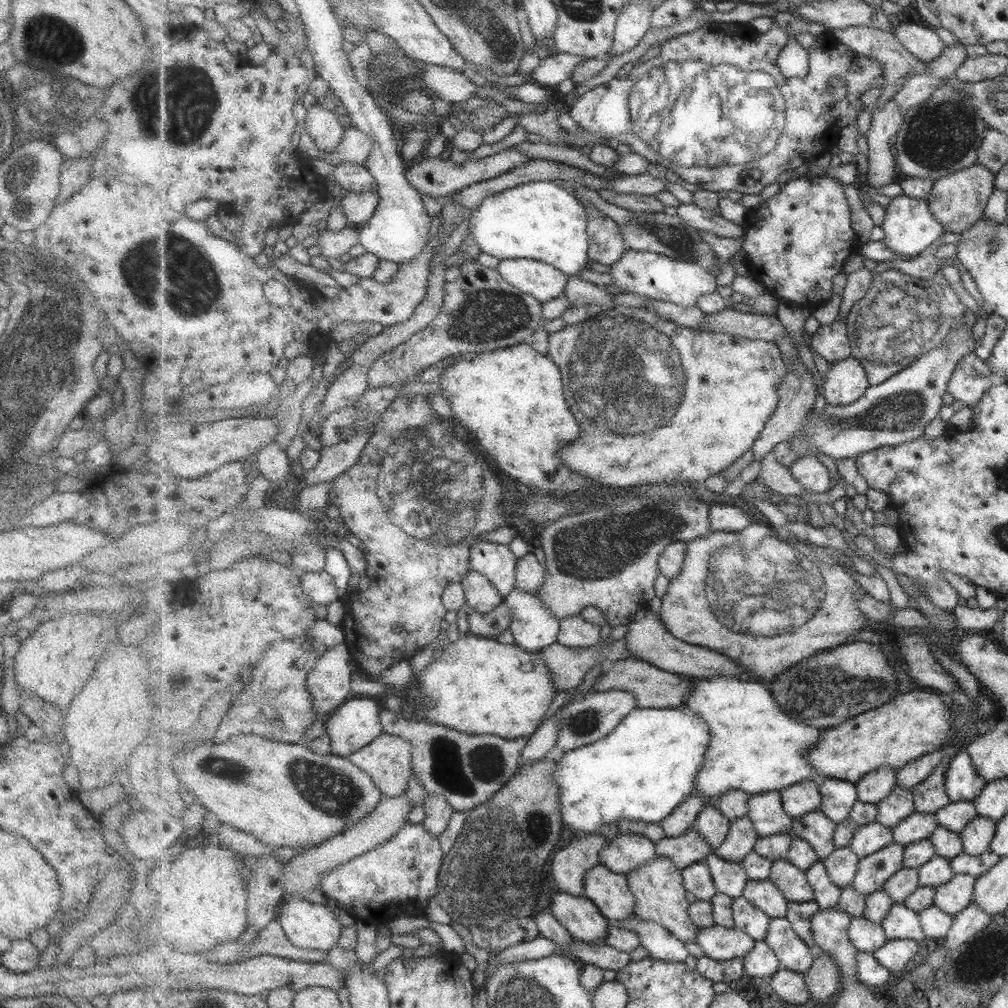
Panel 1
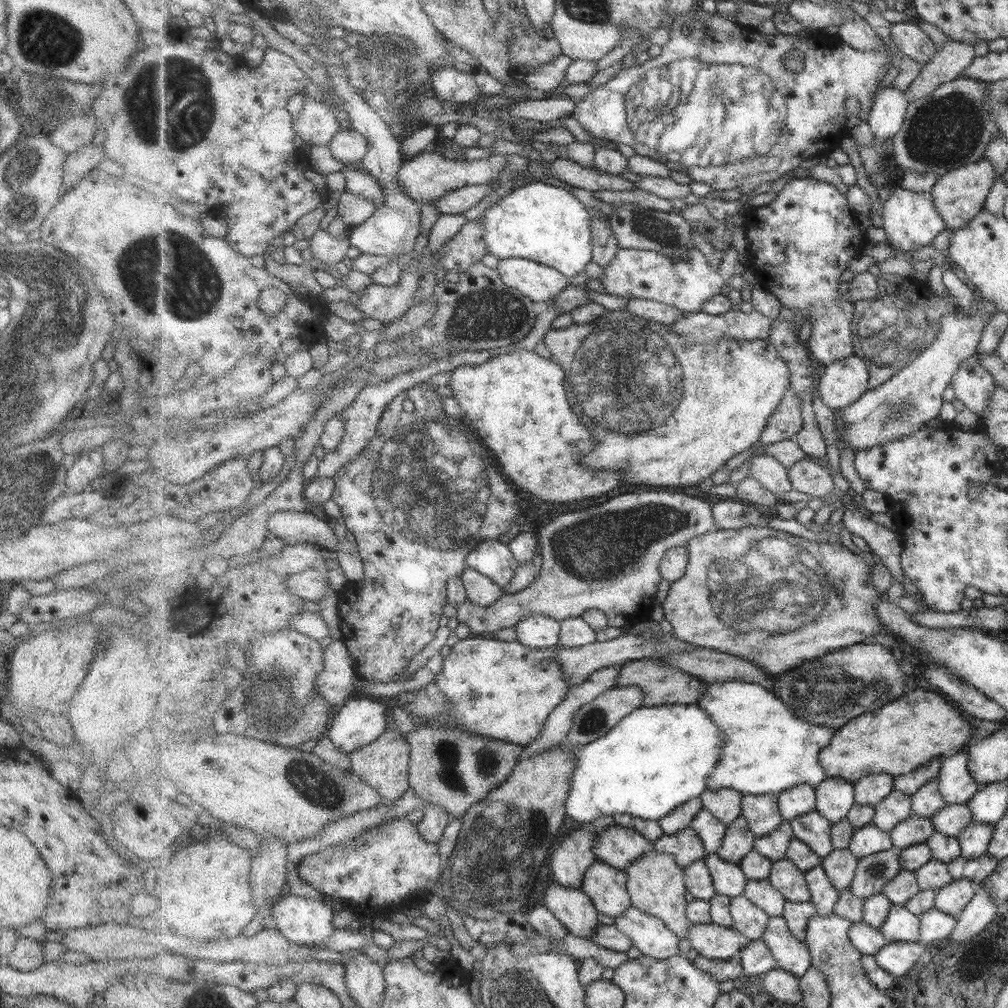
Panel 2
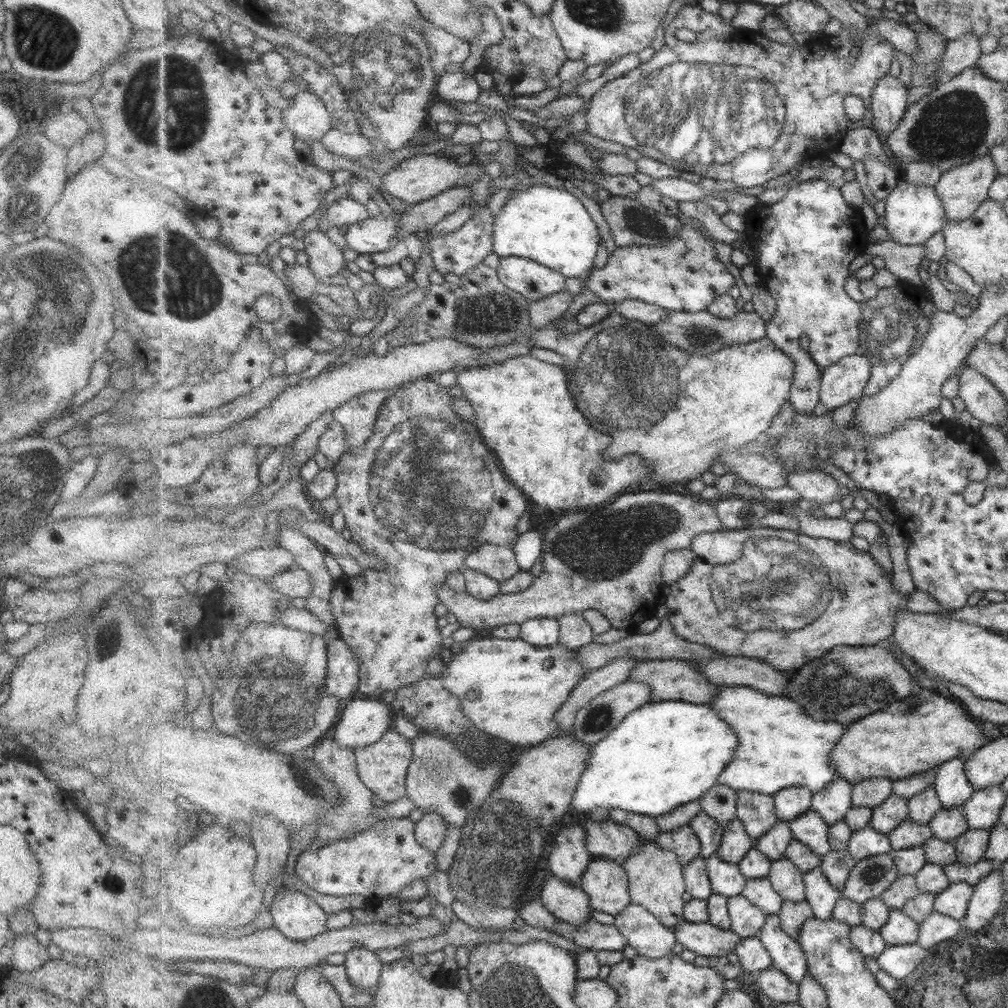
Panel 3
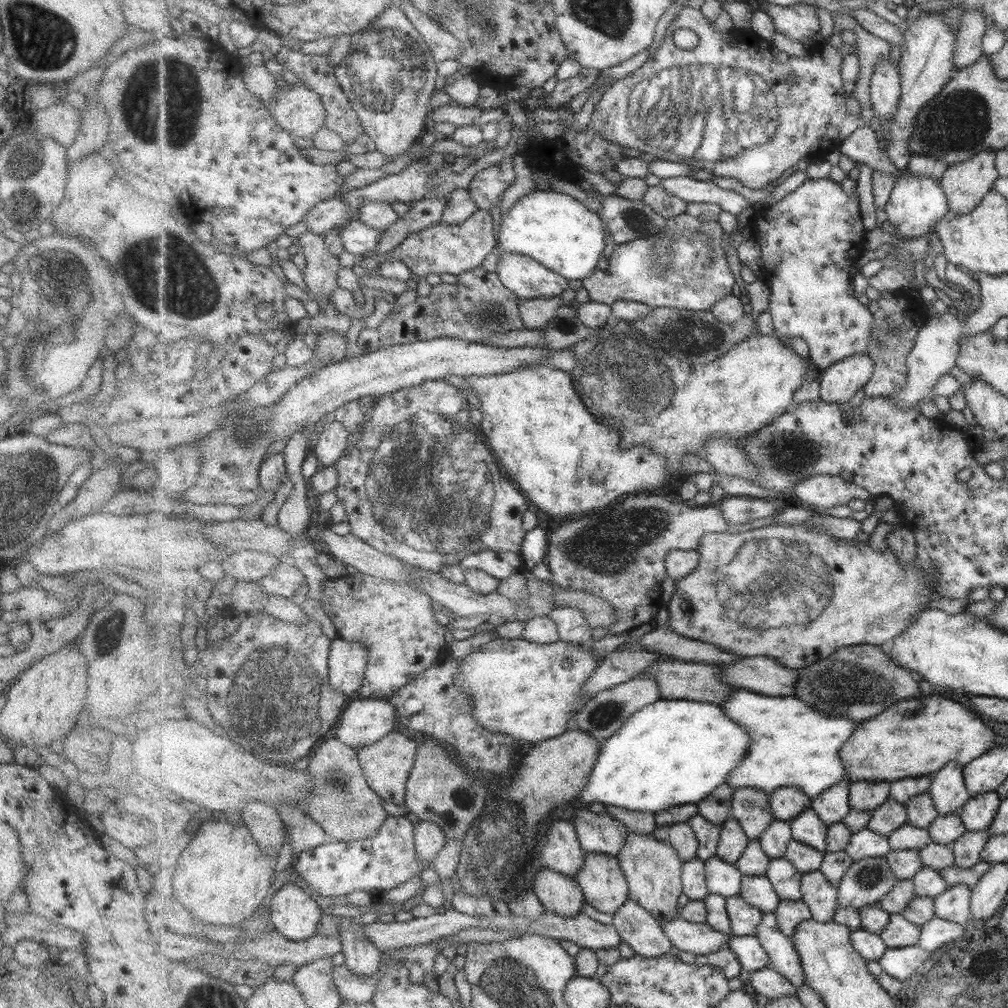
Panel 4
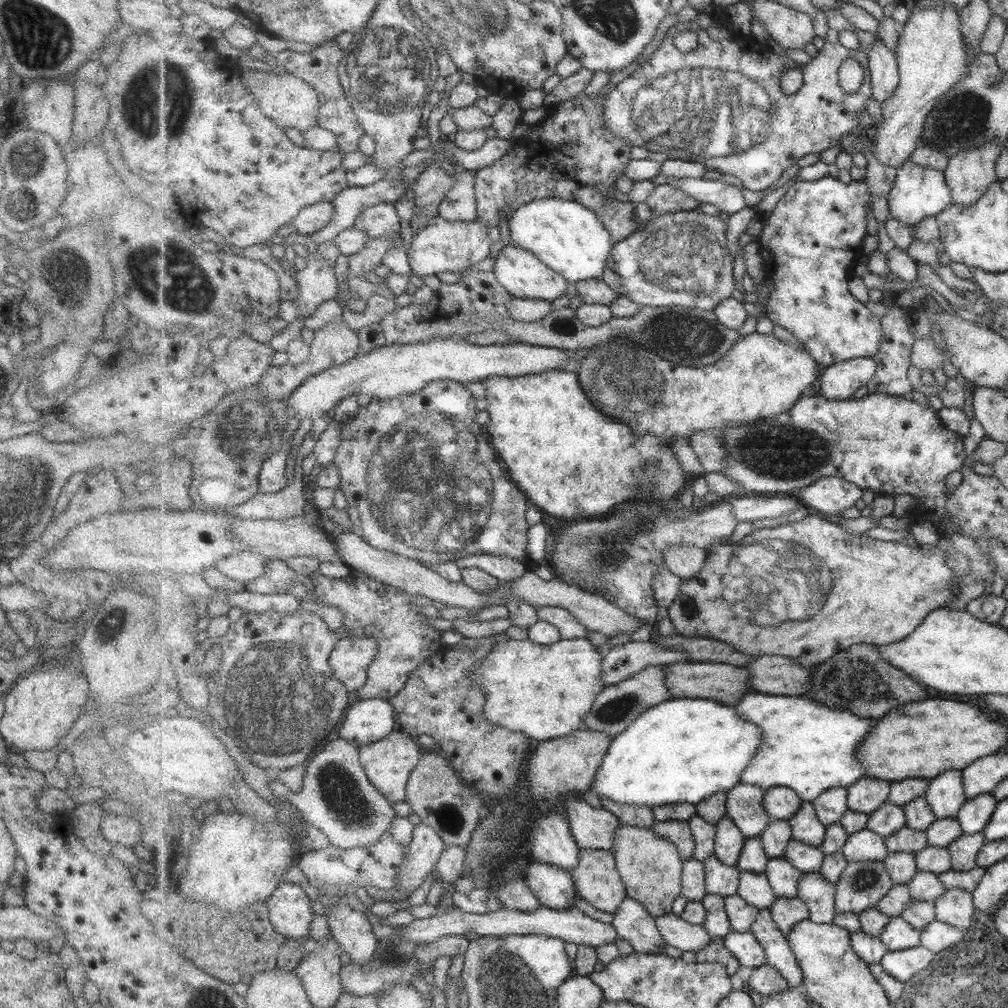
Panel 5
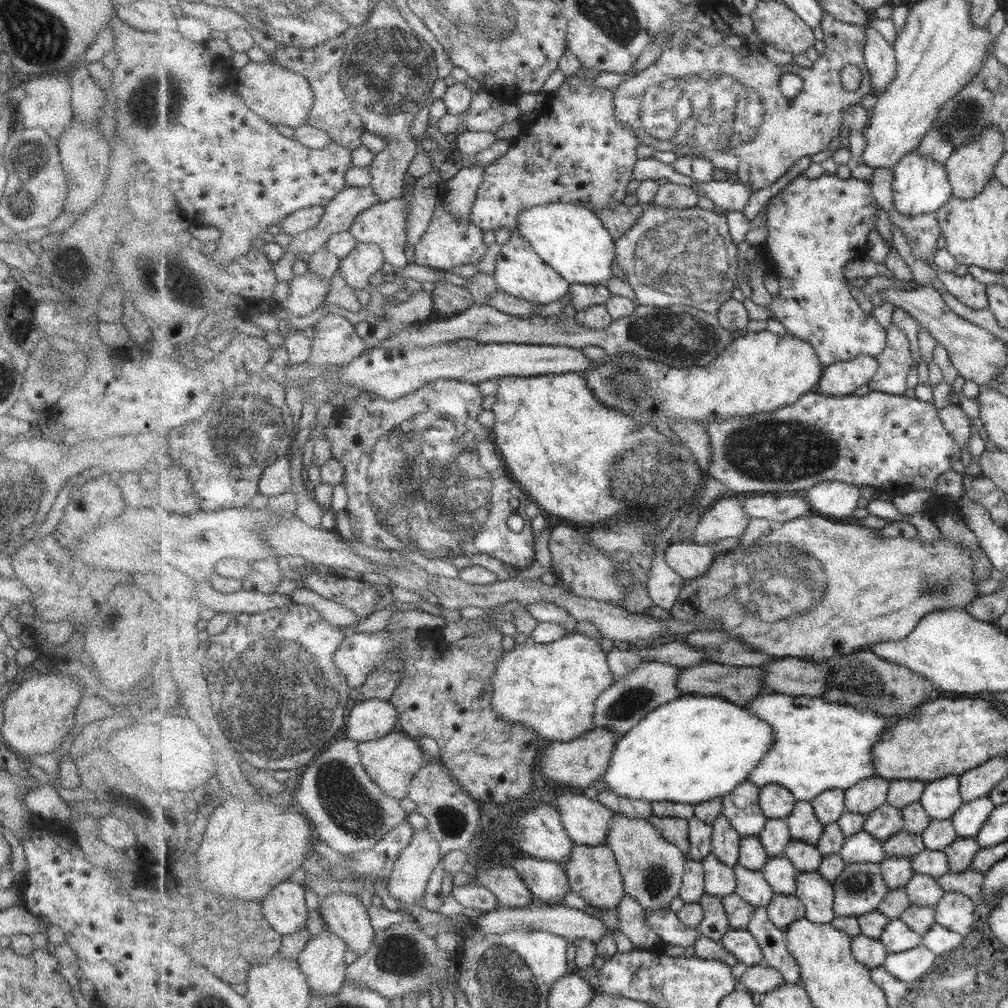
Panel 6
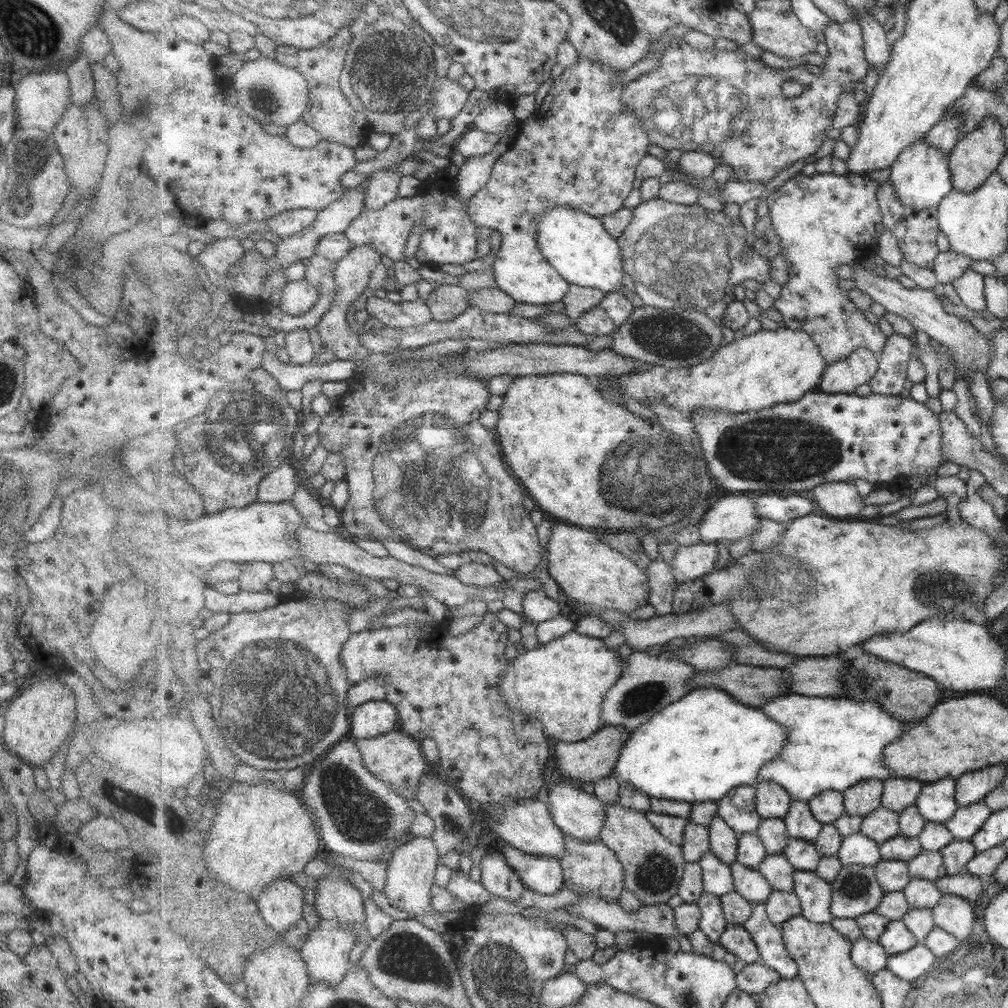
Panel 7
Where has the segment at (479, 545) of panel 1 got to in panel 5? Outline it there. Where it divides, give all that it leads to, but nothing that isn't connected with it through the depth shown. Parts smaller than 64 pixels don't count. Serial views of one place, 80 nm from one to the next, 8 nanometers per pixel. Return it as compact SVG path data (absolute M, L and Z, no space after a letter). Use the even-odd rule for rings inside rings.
M481 552L479 555L467 555L456 560L459 568L480 568L498 578L502 583L520 579L528 570L526 563L517 562L510 556L497 556Z

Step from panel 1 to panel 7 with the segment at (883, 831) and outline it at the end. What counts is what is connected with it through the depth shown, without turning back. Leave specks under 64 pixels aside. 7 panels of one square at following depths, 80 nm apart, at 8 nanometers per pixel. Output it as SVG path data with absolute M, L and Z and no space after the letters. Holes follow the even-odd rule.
M863 832L844 837L838 856L844 866L851 864L876 866L883 860L880 844L865 836Z

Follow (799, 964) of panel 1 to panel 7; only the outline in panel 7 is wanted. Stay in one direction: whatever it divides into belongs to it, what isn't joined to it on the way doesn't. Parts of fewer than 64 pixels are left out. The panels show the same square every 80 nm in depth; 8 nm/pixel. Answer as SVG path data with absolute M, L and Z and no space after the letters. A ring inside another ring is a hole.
M756 903L751 918L743 926L756 942L762 962L776 970L783 979L798 976L800 968L786 948L784 931L769 918L765 904Z

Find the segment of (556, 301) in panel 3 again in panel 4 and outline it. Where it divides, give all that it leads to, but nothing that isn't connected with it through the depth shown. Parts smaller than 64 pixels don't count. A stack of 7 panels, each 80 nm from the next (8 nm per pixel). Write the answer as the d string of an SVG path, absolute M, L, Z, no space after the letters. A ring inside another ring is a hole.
M560 296L538 299L520 299L520 315L526 329L539 330L555 316L557 309L562 307Z

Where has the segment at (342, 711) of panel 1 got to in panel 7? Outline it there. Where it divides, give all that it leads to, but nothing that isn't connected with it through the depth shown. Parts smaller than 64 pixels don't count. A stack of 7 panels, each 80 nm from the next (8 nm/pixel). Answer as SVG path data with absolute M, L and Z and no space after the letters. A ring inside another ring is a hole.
M370 701L351 710L352 740L377 738L395 730L399 724L399 710L388 701Z

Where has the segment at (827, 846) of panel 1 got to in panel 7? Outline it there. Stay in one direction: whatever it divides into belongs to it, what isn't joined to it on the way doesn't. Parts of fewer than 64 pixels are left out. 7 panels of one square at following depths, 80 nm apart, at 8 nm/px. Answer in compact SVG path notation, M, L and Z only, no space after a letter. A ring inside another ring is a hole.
M793 801L788 816L784 818L789 834L801 840L814 842L821 834L824 824L813 815L807 801Z

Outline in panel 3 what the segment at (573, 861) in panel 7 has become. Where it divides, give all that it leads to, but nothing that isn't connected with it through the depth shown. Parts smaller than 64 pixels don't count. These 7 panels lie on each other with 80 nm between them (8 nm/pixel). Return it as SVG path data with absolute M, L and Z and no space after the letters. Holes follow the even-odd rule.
M593 856L583 876L581 887L588 893L593 909L611 914L613 917L623 912L632 903L628 873L622 864L611 859Z

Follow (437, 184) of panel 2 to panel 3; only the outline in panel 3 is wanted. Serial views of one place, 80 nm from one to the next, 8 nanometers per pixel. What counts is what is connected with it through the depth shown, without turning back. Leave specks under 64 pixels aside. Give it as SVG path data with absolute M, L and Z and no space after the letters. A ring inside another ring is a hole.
M419 154L403 160L401 164L381 176L383 189L380 192L386 198L395 197L404 202L406 206L413 206L431 200L443 194L447 189L471 187L481 175L486 174L481 170L482 167L483 165L479 164L477 171L474 161L466 167L459 167L455 161L445 157L437 157L435 154Z

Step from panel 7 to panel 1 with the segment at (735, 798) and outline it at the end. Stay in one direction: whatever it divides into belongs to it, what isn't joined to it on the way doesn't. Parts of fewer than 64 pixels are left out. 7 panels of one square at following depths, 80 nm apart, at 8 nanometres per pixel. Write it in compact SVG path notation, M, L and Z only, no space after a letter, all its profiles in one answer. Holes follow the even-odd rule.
M781 791L751 795L748 816L761 837L792 830L793 818L785 812Z

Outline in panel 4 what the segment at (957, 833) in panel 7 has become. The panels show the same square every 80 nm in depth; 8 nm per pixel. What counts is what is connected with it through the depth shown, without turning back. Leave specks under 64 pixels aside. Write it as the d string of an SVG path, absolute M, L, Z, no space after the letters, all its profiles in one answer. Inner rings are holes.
M996 791L971 796L971 800L959 811L964 829L969 832L979 832L991 826L1000 802L1001 798L997 796Z

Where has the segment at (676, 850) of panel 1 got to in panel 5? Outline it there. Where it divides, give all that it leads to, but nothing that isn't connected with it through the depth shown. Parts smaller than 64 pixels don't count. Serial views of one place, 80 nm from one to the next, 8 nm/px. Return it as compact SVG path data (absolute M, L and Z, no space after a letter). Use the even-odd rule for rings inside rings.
M655 821L652 829L665 840L676 844L680 855L686 861L693 859L696 842L689 821Z

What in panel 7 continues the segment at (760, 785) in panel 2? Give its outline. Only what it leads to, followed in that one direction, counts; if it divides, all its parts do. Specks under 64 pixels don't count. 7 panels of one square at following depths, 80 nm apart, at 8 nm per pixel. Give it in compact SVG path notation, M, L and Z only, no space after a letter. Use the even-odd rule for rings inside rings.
M791 694L769 701L761 710L789 732L789 745L775 760L768 762L760 770L758 780L780 784L787 789L793 801L809 802L825 791L844 792L861 781L886 781L891 778L890 768L885 764L885 749L897 742L907 730L905 722L885 712L877 702L860 702L845 697L833 699Z

